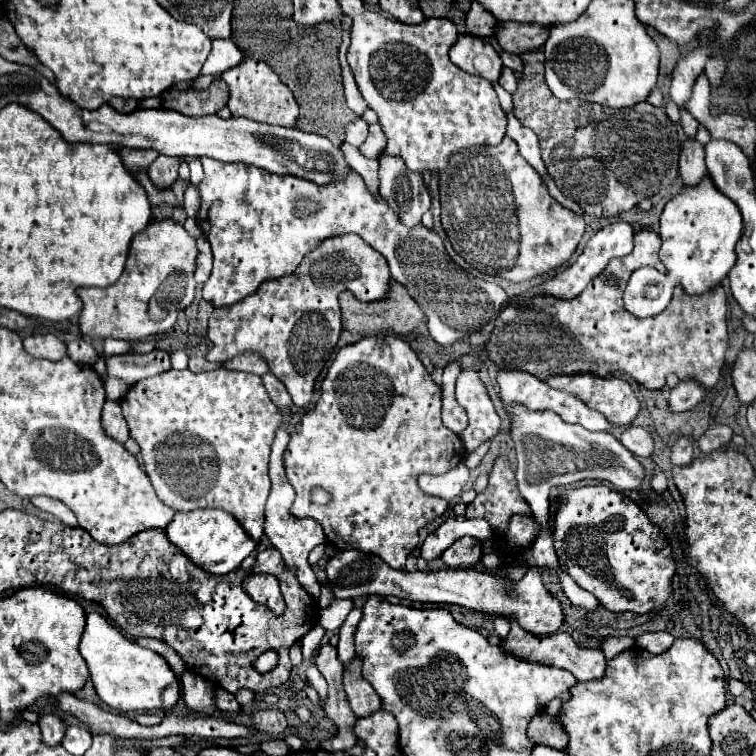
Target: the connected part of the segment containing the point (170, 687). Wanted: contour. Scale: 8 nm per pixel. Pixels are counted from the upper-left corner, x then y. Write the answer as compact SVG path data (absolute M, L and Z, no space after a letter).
M90 612L86 616L86 630L82 634L80 654L90 668L90 678L94 682L98 698L114 710L142 712L172 708L178 702L180 686L166 660L160 654L128 640L98 612Z

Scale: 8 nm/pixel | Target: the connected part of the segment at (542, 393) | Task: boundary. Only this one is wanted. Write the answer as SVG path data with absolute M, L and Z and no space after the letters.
M498 370L498 384L500 384L500 398L506 404L510 402L520 402L532 410L552 410L556 414L562 416L562 420L566 420L568 424L580 424L586 430L600 430L600 432L612 432L612 424L608 424L608 420L598 412L588 408L584 402L580 402L576 396L562 392L562 390L554 390L550 388L546 382L540 382L536 378L532 378L528 372L516 372L516 370Z

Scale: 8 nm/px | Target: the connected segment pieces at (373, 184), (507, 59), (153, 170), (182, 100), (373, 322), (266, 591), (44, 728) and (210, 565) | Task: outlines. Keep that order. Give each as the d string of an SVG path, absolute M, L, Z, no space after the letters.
M342 144L342 152L348 160L348 164L364 178L368 190L374 194L374 196L380 196L378 190L380 190L380 180L378 180L378 160L376 158L366 158L358 148L350 146L350 144Z
M502 52L502 54L500 54L500 58L502 58L504 66L512 68L512 70L514 70L516 74L520 74L520 72L524 70L524 64L522 64L522 58L520 58L518 54L510 54L510 52Z
M158 156L148 168L148 176L154 186L158 190L172 188L172 184L178 180L178 168L182 162L186 162L182 156Z
M214 80L206 90L200 92L194 92L192 88L164 92L162 100L162 108L170 108L186 116L210 116L226 106L228 86L224 80Z
M392 282L392 290L400 290L394 294L394 298L386 298L376 304L360 304L352 292L344 290L340 292L340 310L342 310L342 326L354 336L370 336L370 334L410 334L424 318L426 314L420 310L420 306L412 300L412 296L406 292L406 288L398 282Z
M252 573L245 578L242 586L256 604L272 608L274 616L280 616L284 612L284 598L278 579L274 575Z
M52 713L42 715L39 717L38 725L46 745L54 747L61 744L67 726L59 717Z
M194 510L194 512L180 512L174 516L172 524L166 528L168 540L184 554L188 556L198 568L210 572L210 574L228 574L236 570L246 556L256 548L256 542L240 528L240 524L234 520L232 514L224 510Z

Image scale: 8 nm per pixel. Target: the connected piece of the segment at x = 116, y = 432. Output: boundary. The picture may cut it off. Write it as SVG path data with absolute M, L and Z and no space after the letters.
M106 400L104 410L102 410L102 428L108 436L112 436L118 442L126 442L130 438L128 434L128 426L124 424L124 416L120 412L120 404Z

